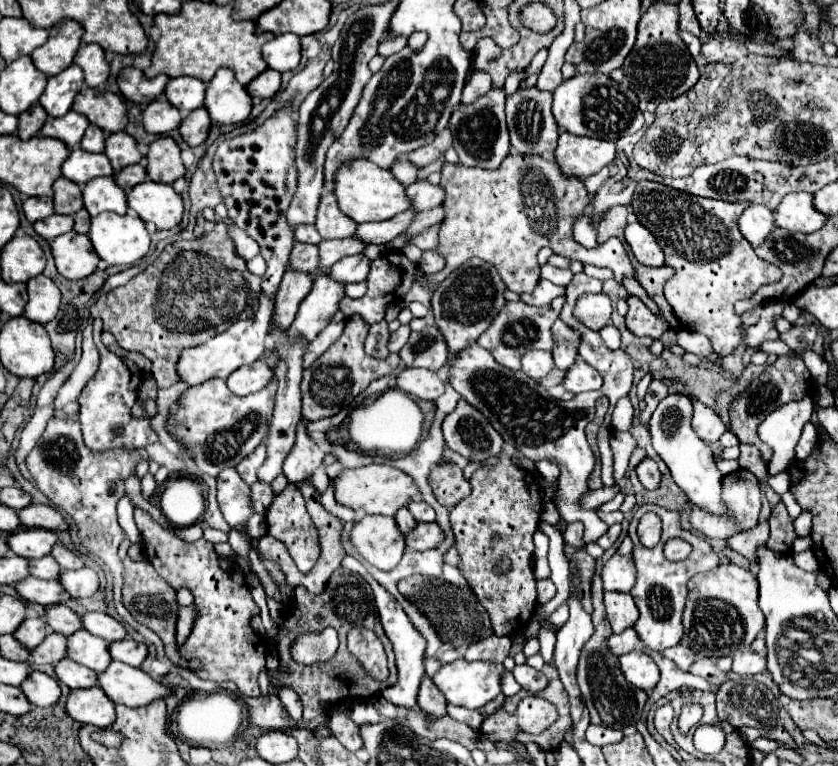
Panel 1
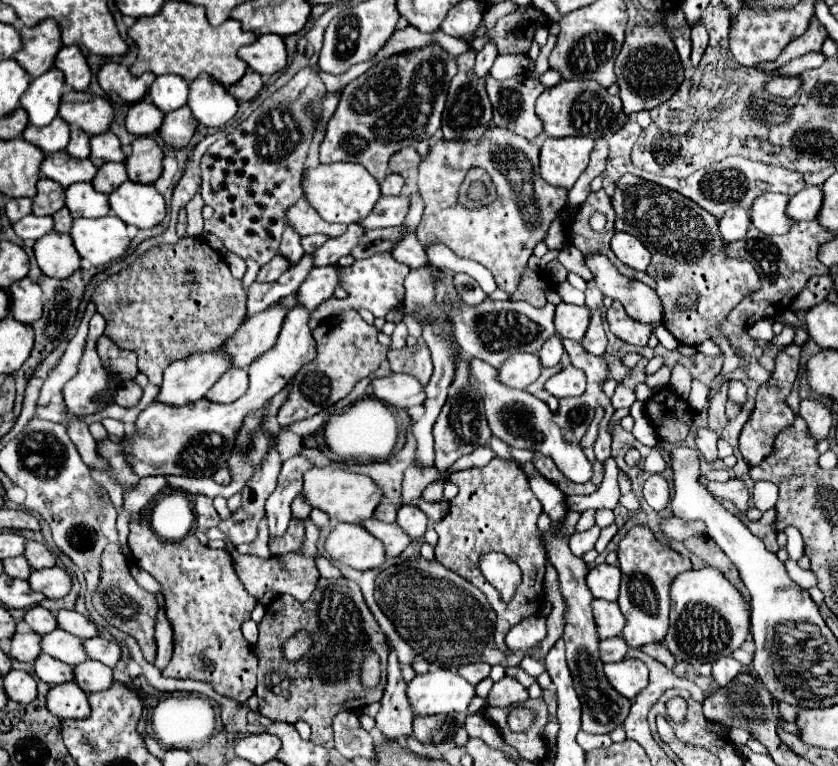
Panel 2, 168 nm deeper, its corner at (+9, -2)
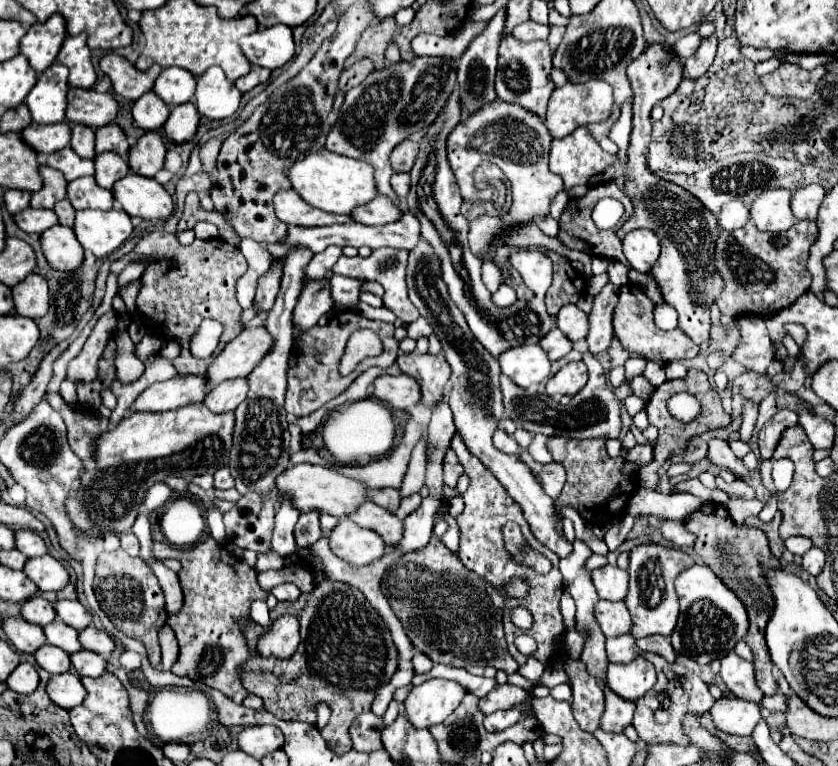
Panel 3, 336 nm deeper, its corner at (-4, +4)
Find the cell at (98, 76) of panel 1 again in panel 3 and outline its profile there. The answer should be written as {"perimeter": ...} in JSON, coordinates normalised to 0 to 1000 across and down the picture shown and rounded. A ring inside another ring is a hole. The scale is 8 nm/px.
{"perimeter":[[[103,44],[93,47],[79,47],[69,73],[69,84],[76,84],[84,97],[81,97],[81,112],[93,115],[98,107],[115,107],[115,94],[107,81],[107,63],[103,60]]]}

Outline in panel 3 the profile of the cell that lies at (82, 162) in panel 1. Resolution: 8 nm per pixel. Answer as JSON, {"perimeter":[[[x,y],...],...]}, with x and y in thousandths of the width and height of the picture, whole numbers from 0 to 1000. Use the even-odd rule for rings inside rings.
{"perimeter":[[[74,193],[64,201],[60,201],[55,214],[60,219],[72,222],[81,238],[91,235],[91,232],[98,232],[98,230],[110,230],[112,227],[112,211],[95,206],[93,201],[86,198],[86,193]]]}

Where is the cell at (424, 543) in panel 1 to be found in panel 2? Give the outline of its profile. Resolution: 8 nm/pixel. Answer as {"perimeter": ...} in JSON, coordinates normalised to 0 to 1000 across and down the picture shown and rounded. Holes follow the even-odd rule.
{"perimeter":[[[443,676],[443,679],[436,679],[431,687],[436,687],[447,702],[452,702],[459,710],[462,726],[476,726],[490,710],[490,702],[486,700],[486,695],[481,695],[479,687],[471,681],[462,684],[462,681],[452,681],[450,676]]]}

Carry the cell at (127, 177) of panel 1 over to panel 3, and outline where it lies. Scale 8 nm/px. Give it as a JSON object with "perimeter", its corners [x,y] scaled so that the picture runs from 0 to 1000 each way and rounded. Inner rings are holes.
{"perimeter":[[[134,198],[117,201],[112,206],[112,217],[115,217],[115,227],[112,227],[115,240],[122,245],[129,245],[129,248],[134,245],[134,240],[138,235],[148,232],[155,225],[150,209],[146,209],[141,201],[134,201]]]}

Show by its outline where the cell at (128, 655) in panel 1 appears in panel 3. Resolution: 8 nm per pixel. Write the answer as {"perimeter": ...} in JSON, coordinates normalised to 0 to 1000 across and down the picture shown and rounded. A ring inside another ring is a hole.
{"perimeter":[[[112,817],[95,822],[95,841],[100,849],[115,851],[122,859],[129,859],[131,851],[136,849],[136,836],[126,828],[126,822],[117,822]]]}

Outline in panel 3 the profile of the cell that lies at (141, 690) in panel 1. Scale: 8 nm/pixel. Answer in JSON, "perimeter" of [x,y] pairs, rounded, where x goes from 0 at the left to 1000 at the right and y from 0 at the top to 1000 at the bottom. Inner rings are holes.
{"perimeter":[[[95,849],[91,854],[84,856],[84,864],[88,869],[88,875],[95,880],[95,883],[110,883],[110,885],[117,885],[119,880],[126,877],[126,862],[107,849]]]}

